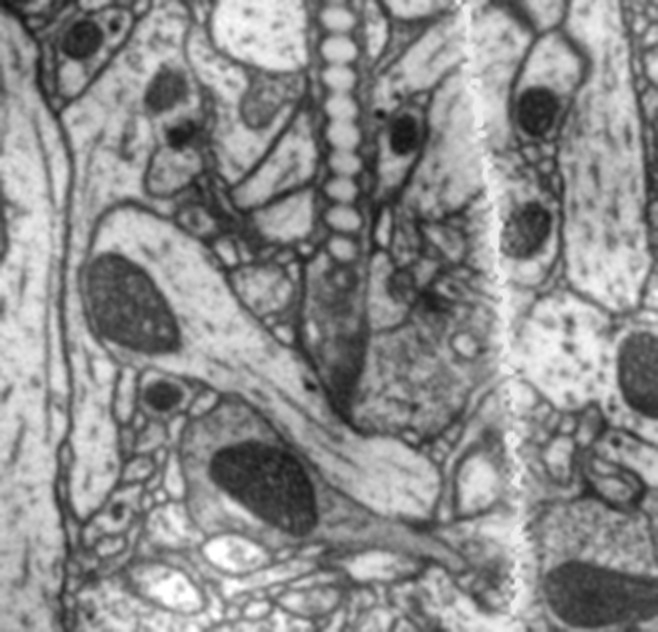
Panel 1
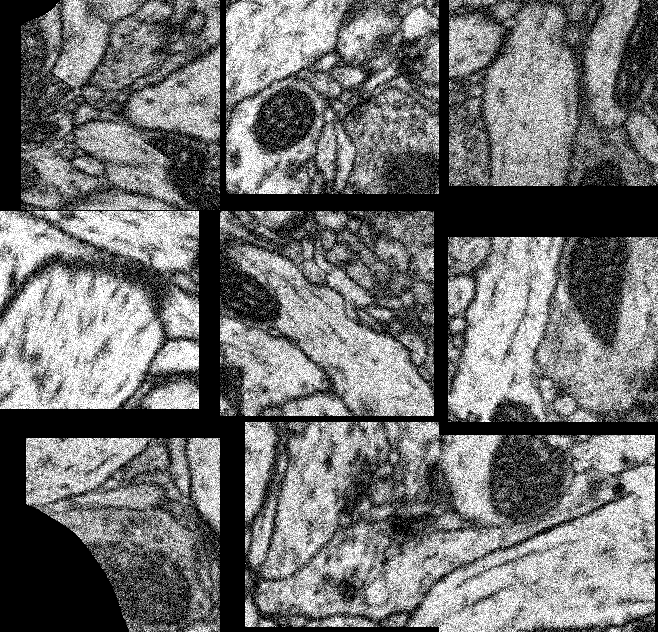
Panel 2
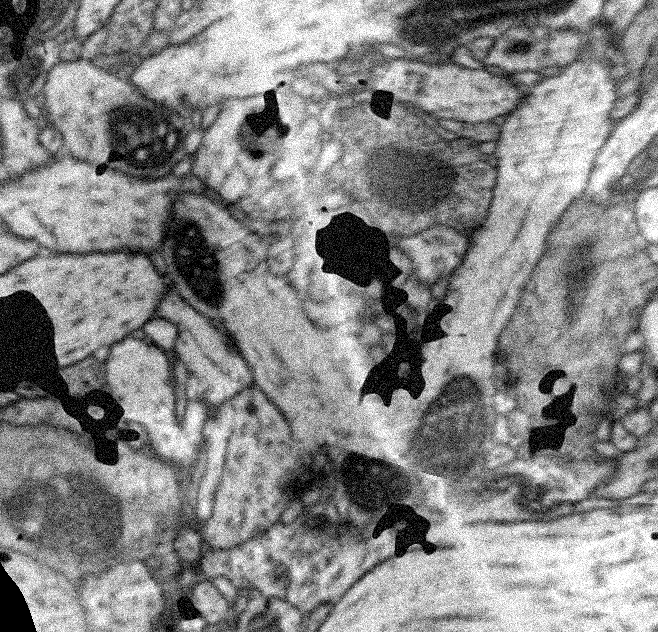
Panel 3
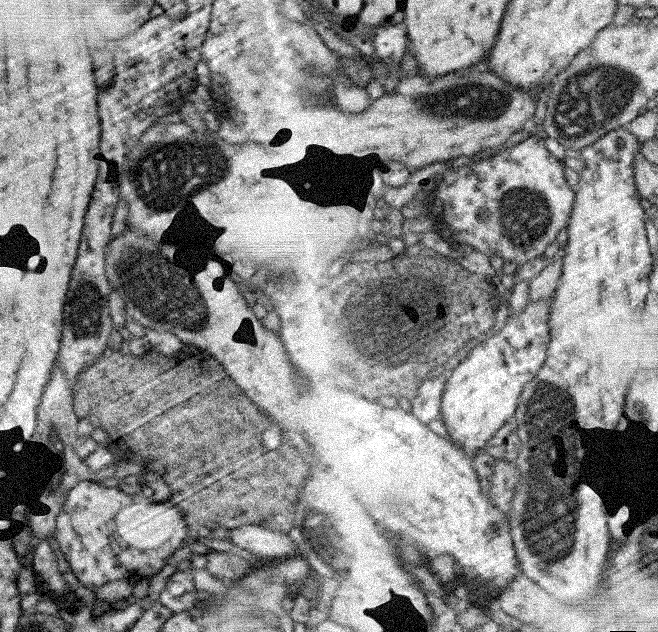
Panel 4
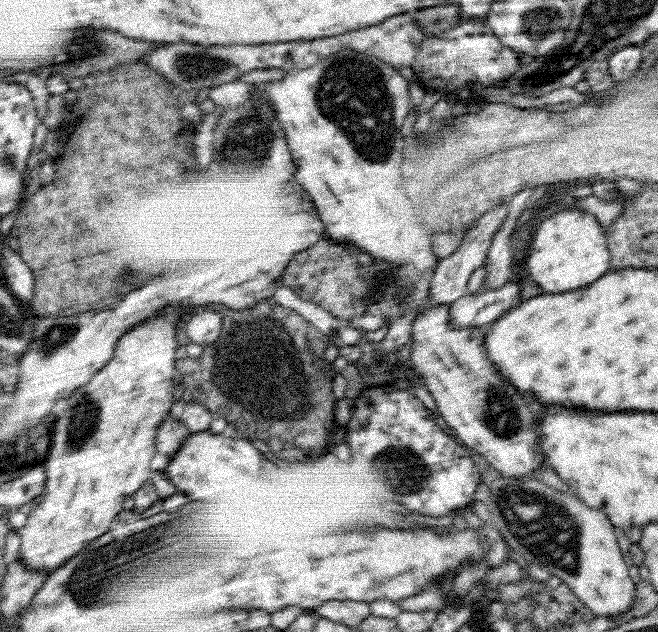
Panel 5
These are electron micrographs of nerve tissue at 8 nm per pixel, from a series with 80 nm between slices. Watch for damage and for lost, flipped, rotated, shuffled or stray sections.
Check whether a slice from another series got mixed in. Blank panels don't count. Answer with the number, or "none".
none

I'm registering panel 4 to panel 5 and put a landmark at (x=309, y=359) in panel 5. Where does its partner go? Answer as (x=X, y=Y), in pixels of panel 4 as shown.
(x=395, y=263)

